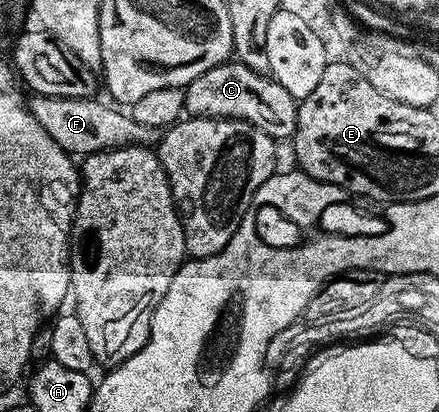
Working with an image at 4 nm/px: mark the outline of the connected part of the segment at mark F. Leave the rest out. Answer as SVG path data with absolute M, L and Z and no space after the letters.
M32 94L29 99L26 105L34 120L38 120L38 124L50 132L50 140L54 140L54 144L73 156L97 154L99 150L116 150L120 146L151 147L160 141L161 131L155 125L139 123L132 118L131 113L124 111L123 114L120 111L123 109L107 101L104 103L96 98L59 98L41 94Z

